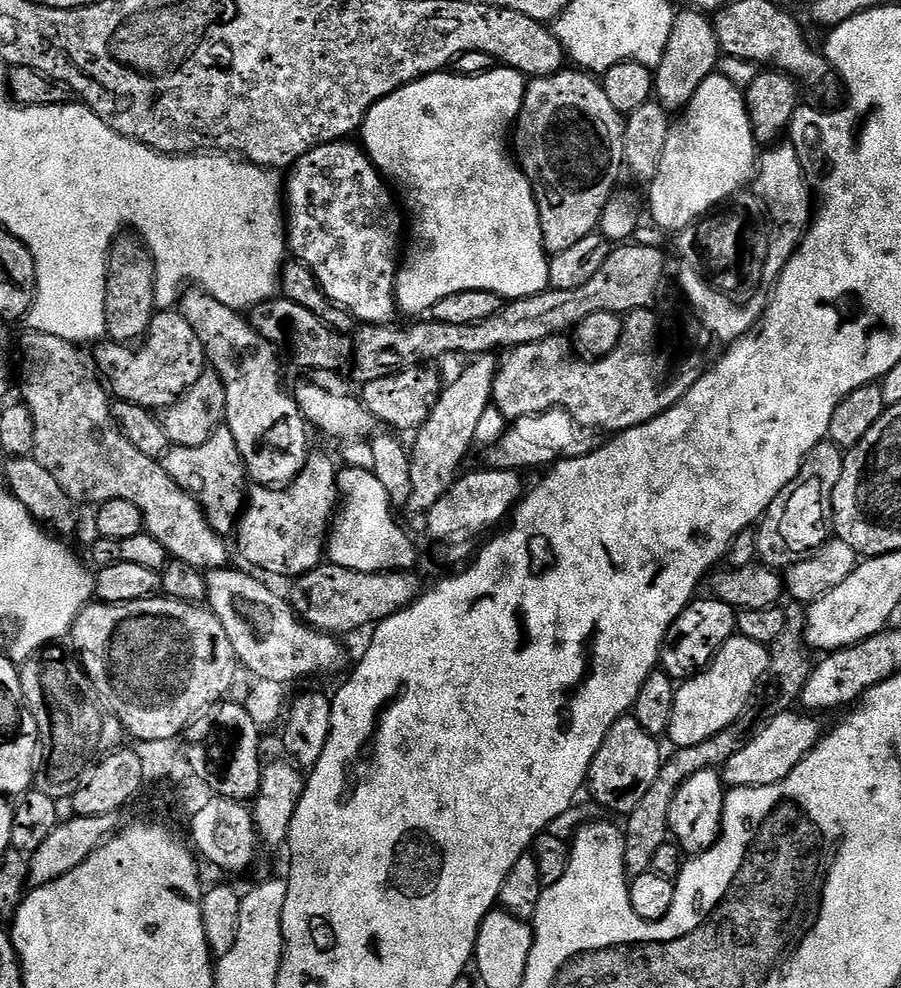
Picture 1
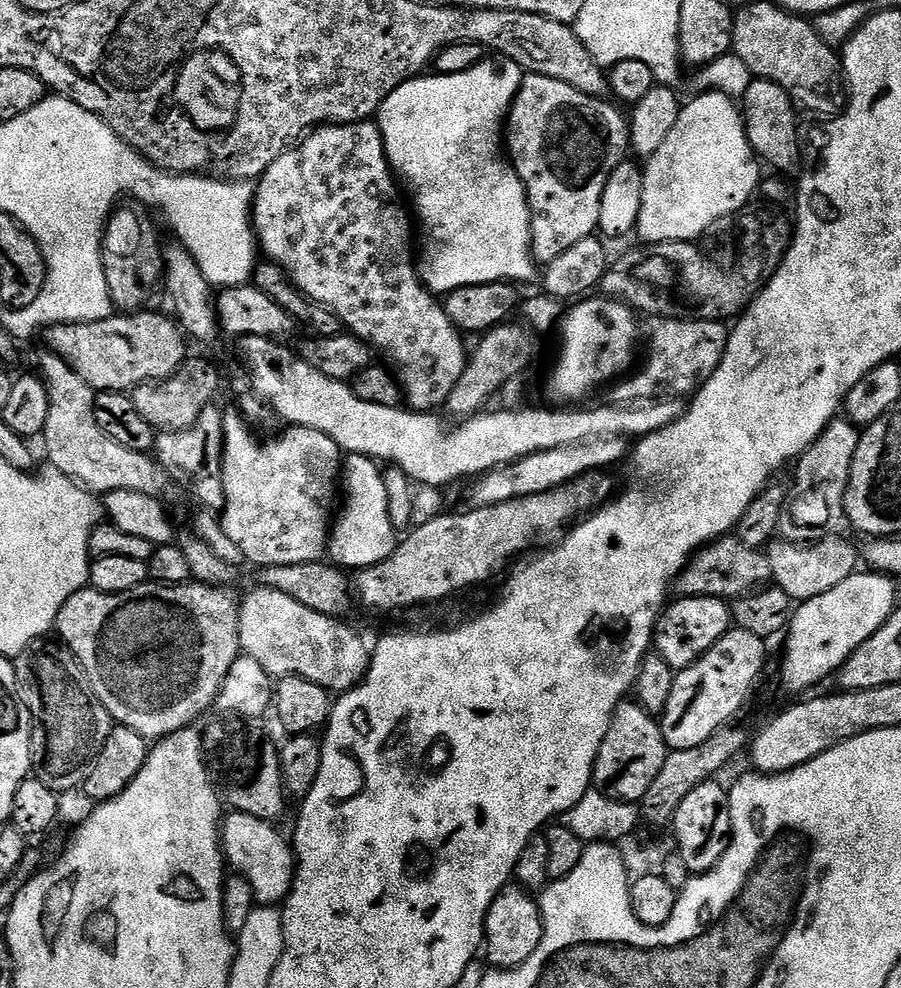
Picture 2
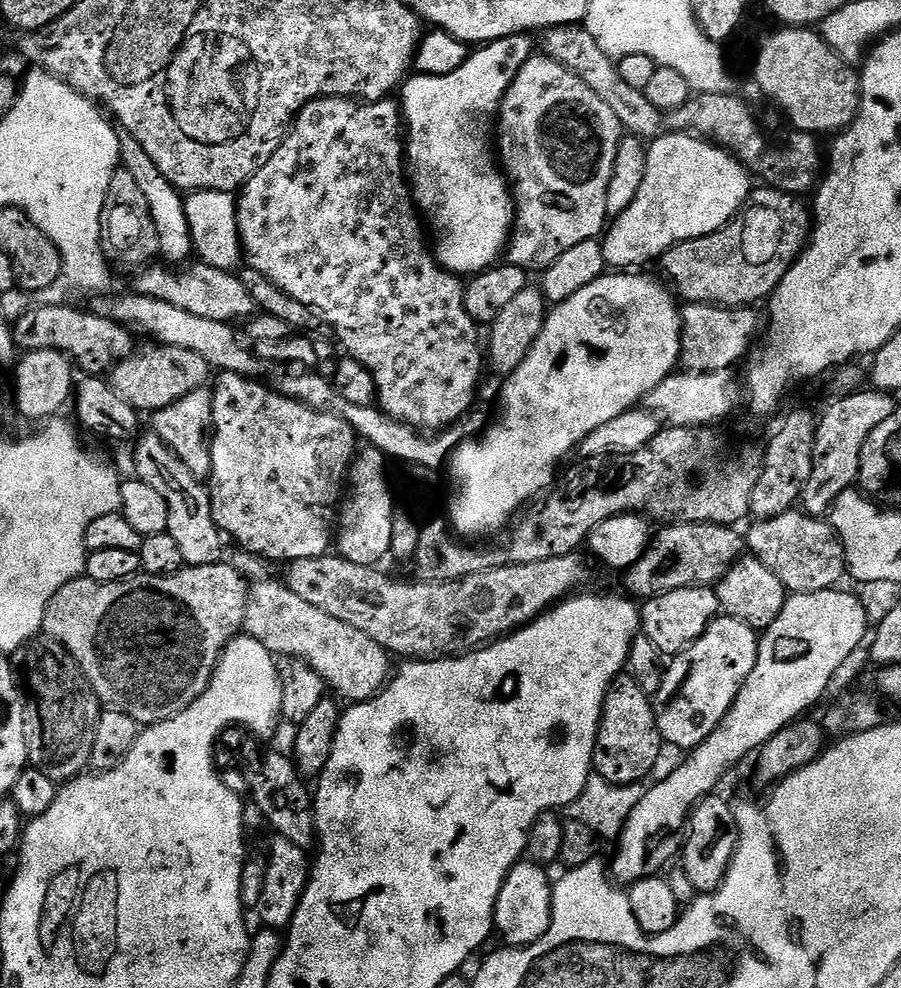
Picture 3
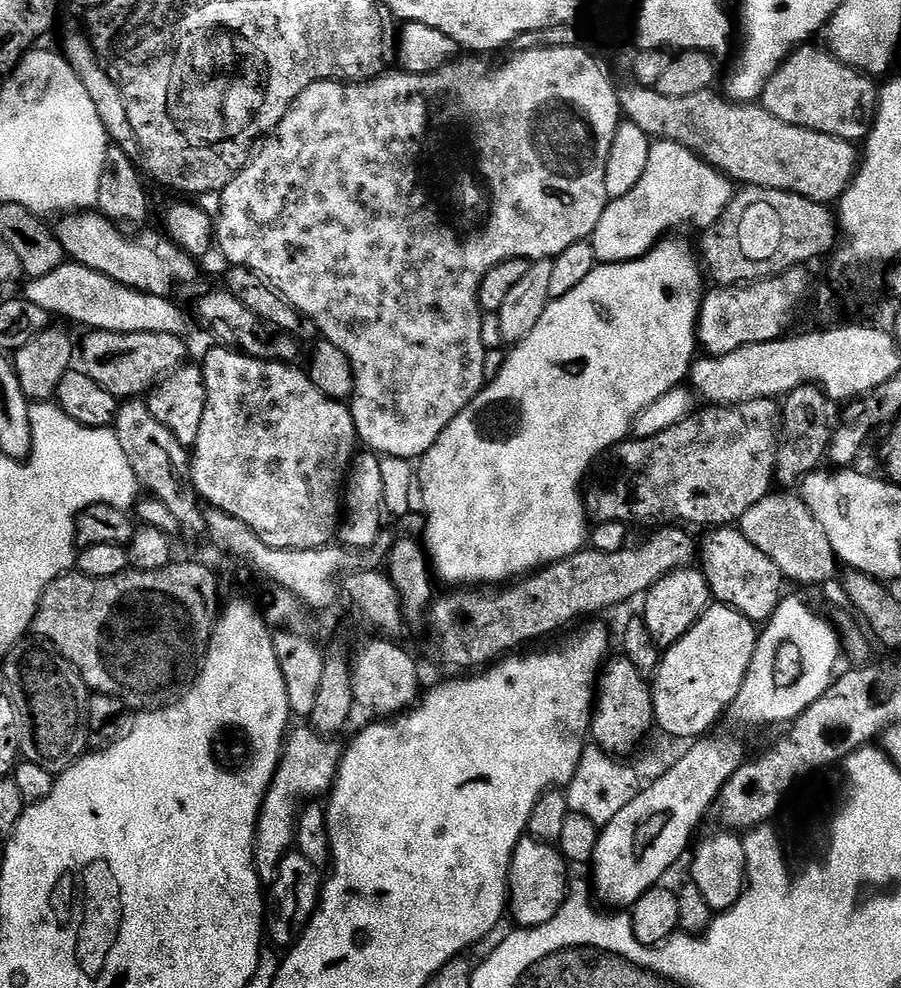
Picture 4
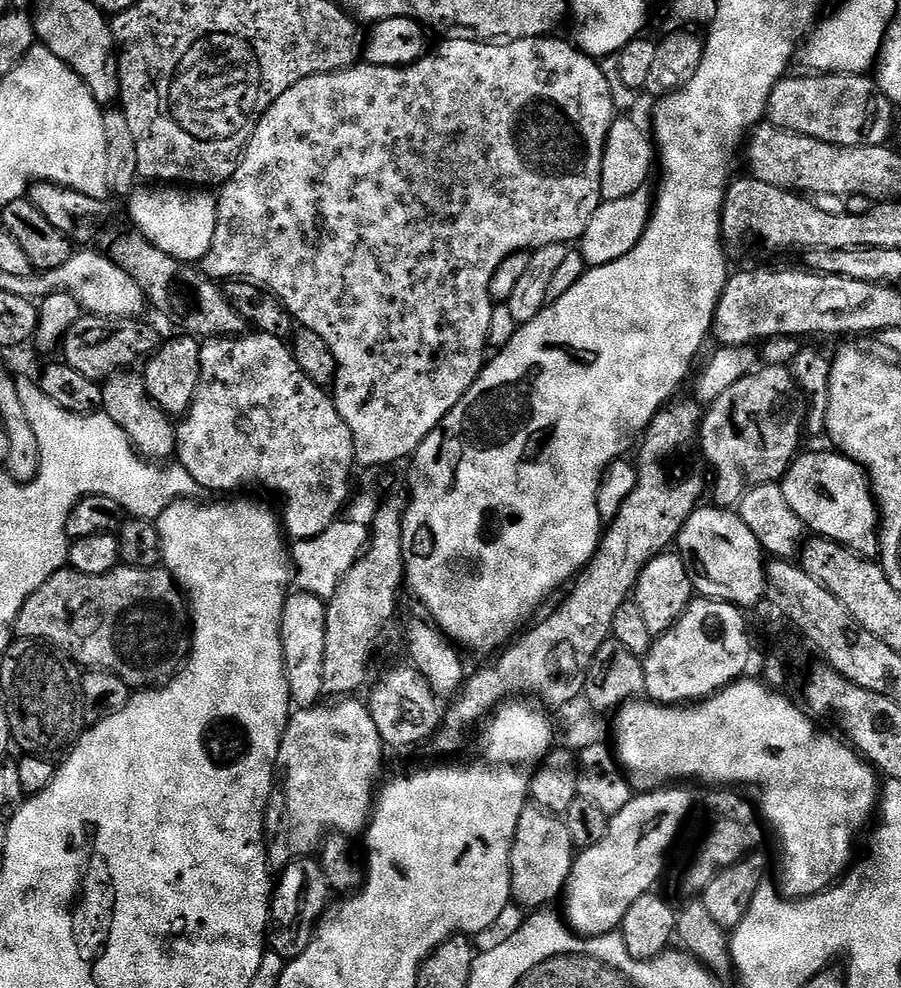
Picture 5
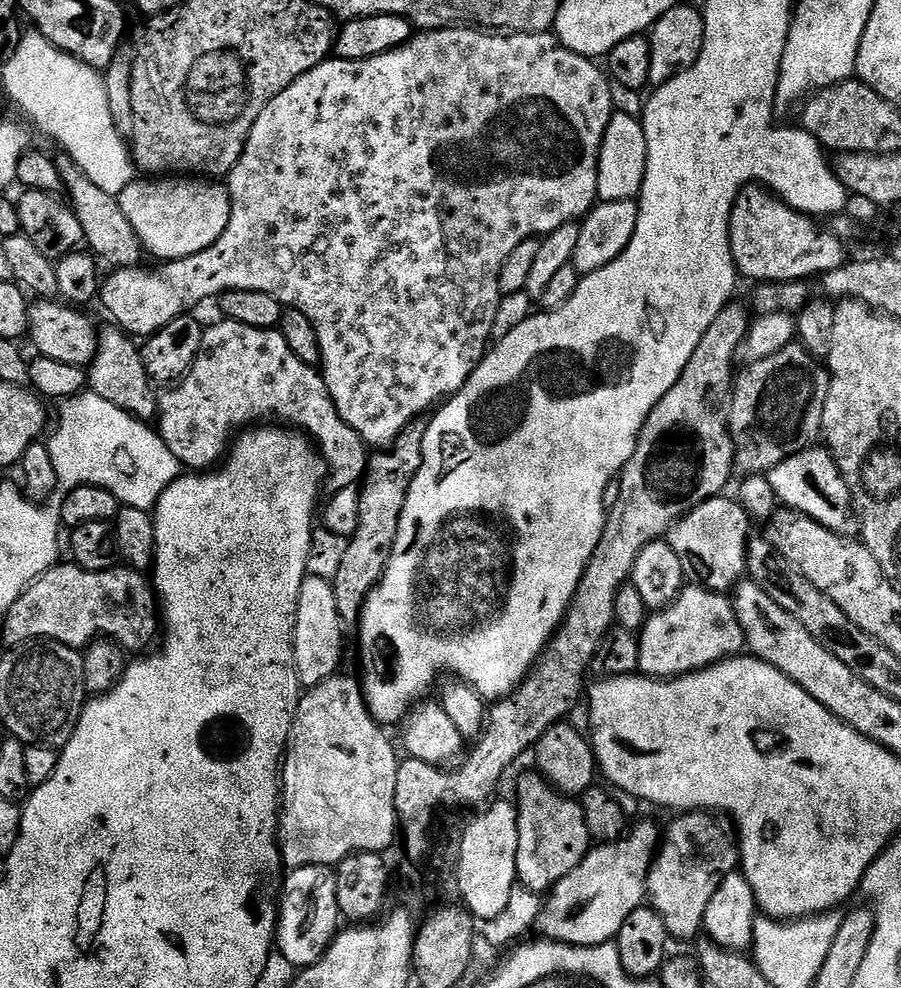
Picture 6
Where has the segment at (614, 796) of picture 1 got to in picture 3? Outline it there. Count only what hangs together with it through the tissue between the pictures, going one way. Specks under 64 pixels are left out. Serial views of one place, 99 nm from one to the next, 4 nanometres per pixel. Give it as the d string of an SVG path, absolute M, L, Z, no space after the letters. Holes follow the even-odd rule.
M627 674L617 676L606 694L604 713L600 719L598 738L592 755L595 775L614 784L639 784L656 768L660 760L660 748L665 742L660 737L653 697L638 686L634 677Z

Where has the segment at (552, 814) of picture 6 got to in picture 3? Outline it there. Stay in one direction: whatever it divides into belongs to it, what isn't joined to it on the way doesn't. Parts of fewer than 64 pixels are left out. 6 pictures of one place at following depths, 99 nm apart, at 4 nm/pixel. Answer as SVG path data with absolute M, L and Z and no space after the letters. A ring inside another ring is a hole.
M524 858L515 864L498 894L498 902L494 906L492 923L497 937L507 947L528 948L536 944L550 930L552 921L552 892L553 881L548 881L547 867L533 864L531 860Z

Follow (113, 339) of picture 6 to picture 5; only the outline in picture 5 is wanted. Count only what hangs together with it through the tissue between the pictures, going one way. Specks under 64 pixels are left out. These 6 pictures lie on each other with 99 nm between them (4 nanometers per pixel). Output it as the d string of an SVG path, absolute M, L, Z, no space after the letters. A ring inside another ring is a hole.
M121 370L102 384L103 413L122 427L133 447L147 459L169 459L176 449L176 430L171 417L150 398L143 375L136 370Z

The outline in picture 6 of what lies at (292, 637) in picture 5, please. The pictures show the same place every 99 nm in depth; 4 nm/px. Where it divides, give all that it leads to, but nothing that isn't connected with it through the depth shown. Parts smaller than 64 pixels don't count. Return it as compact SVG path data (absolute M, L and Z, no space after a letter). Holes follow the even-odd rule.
M311 574L302 582L302 594L298 594L298 614L294 630L296 673L305 689L326 682L326 678L341 671L340 659L344 656L344 632L346 625L338 614L338 602L334 598L331 579Z

